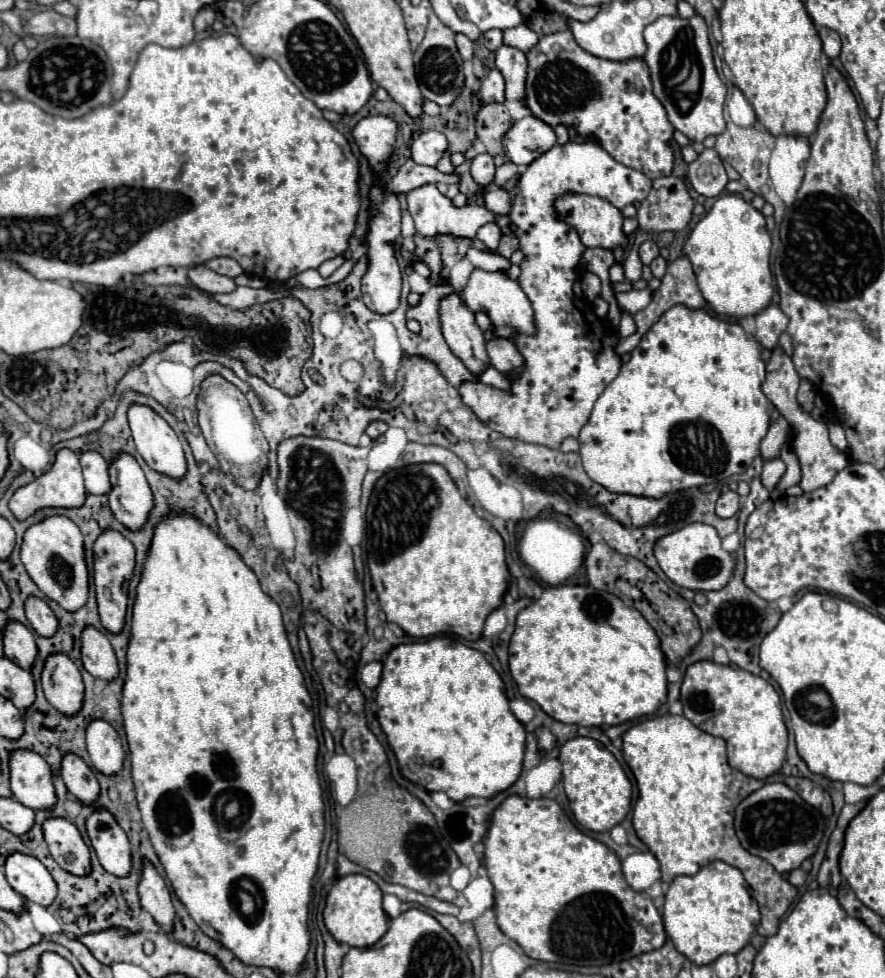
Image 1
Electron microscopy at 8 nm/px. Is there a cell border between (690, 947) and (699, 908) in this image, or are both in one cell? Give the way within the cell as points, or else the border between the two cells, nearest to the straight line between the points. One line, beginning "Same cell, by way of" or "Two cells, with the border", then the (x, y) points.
Same cell, by way of (686, 942)

